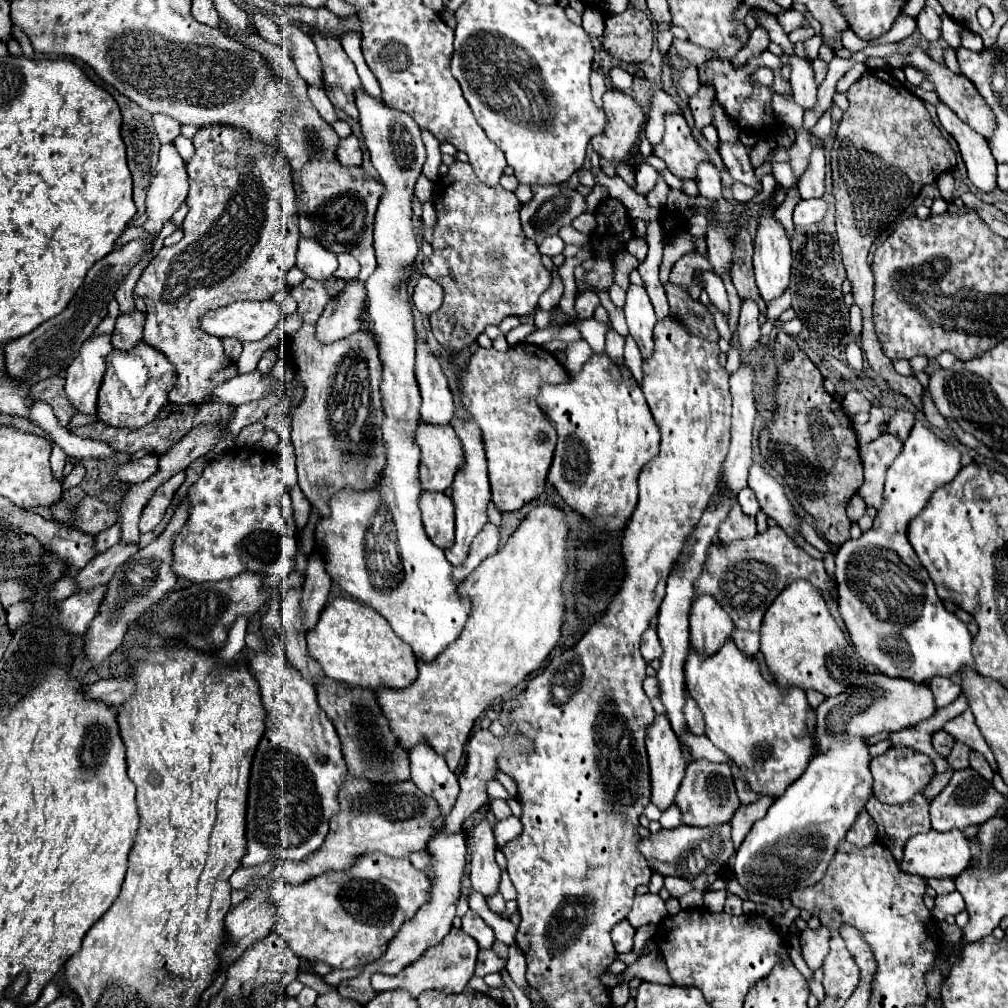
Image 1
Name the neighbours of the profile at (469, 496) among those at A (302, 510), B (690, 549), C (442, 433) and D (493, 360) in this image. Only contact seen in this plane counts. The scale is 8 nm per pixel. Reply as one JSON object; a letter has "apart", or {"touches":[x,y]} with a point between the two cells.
{"A":"apart","B":"apart","C":{"touches":[463,452]},"D":{"touches":[485,457]}}

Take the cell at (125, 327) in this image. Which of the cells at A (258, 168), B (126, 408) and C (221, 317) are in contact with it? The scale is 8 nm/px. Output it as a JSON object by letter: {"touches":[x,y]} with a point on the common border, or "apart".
{"A":{"touches":[144,325]},"B":{"touches":[129,349]},"C":"apart"}

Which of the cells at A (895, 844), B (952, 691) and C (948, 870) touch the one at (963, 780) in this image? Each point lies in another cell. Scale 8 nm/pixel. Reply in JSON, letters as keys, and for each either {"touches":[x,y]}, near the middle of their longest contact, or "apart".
{"A":{"touches":[929,813]},"B":"apart","C":{"touches":[948,830]}}

